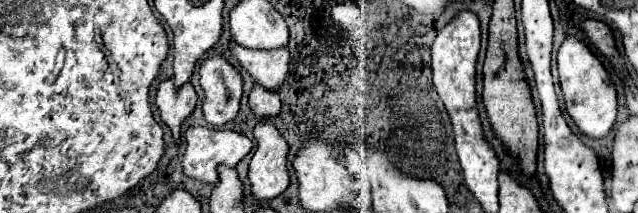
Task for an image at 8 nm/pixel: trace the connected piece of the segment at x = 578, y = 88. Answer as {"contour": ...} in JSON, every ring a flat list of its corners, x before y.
{"contour":[[567,38,561,44,559,54,557,54,557,64,559,64,559,82,561,82,561,92,565,98,567,114,573,118,573,122,585,136,593,140,607,136,617,116,617,94,603,64,577,38]]}

